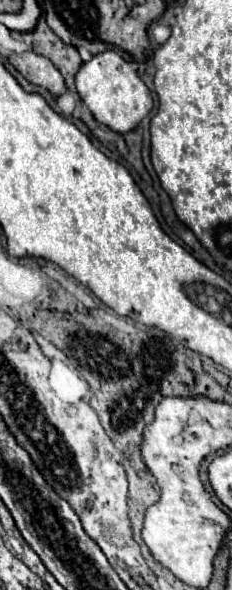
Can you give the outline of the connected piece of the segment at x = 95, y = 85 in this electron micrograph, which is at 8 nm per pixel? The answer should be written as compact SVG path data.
M114 49L94 55L92 61L88 61L80 67L80 71L76 75L76 89L78 89L82 103L90 109L94 119L102 125L108 125L116 133L128 133L128 131L136 129L136 125L154 107L152 95L150 95L148 87L144 85L144 81L130 67L130 63L124 61Z

